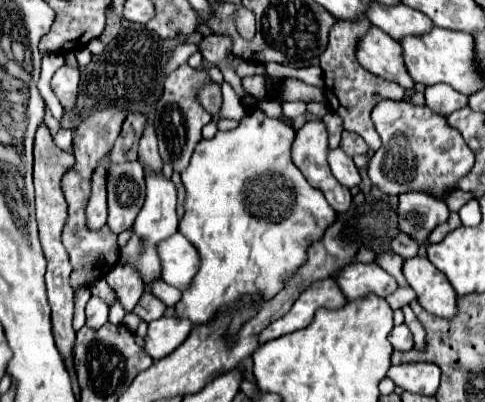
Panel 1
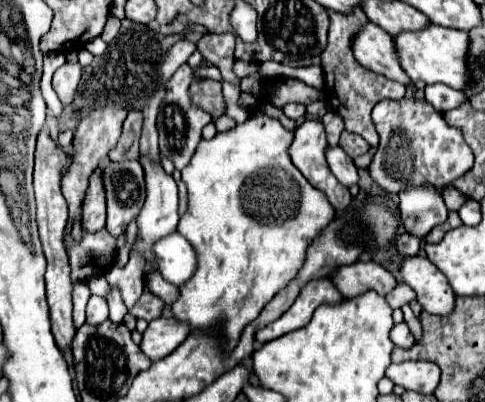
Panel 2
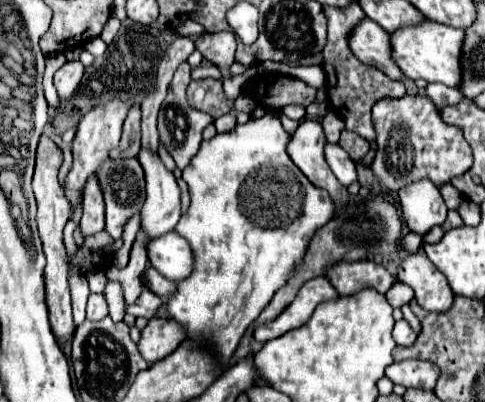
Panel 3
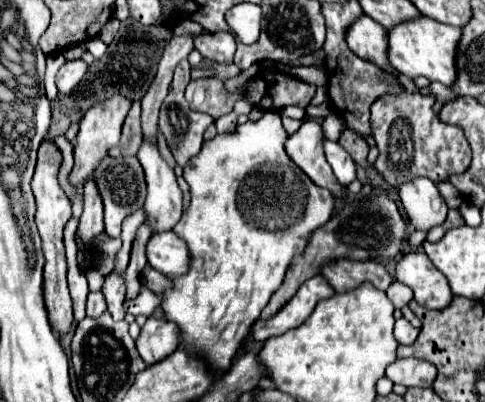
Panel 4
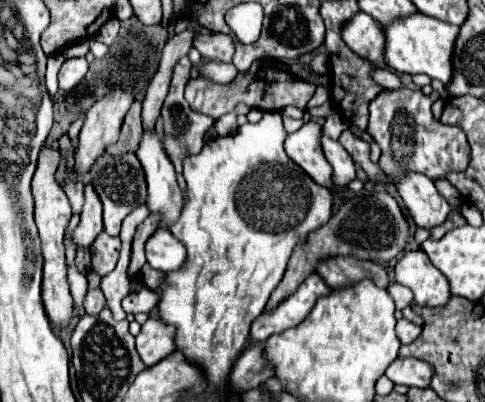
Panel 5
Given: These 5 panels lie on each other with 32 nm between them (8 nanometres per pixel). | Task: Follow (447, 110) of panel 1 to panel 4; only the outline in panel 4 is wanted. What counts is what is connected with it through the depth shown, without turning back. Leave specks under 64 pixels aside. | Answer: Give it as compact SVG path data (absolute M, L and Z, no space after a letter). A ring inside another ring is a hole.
M431 82L428 88L430 88L430 96L434 96L438 104L448 104L450 100L458 100L460 98L456 92L452 92L450 86L444 86L440 82Z

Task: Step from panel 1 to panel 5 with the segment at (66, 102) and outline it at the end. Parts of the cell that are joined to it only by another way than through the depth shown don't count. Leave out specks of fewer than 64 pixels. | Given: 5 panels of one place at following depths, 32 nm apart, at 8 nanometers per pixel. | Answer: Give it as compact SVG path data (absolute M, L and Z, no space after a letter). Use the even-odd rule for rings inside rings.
M72 58L66 60L58 72L58 86L60 90L72 90L88 72L88 62L84 58Z

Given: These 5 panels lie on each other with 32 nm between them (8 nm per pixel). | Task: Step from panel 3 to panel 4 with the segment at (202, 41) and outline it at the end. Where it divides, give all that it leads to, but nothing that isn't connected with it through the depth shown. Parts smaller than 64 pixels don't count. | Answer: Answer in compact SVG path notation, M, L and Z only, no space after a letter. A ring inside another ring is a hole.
M230 32L218 34L200 34L194 38L194 48L206 58L216 64L232 64L236 52L236 40Z

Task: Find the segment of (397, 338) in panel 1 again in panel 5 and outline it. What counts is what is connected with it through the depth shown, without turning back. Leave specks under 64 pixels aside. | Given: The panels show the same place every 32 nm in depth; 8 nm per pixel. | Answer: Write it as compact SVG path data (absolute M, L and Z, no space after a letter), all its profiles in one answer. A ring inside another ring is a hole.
M402 318L402 320L396 322L396 336L398 336L398 340L400 340L402 344L414 342L420 332L422 332L422 328L416 326L416 324L412 324L412 322L408 322L406 318Z

